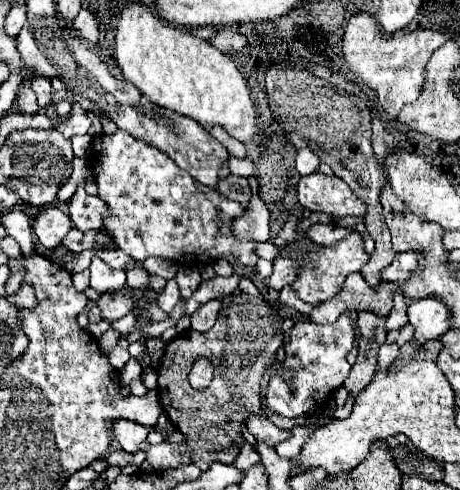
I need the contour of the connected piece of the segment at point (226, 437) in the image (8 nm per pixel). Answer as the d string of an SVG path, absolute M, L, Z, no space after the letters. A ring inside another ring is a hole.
M241 279L237 291L223 297L217 323L207 333L181 333L167 343L165 361L161 361L159 399L169 421L179 429L191 445L191 461L207 471L211 463L233 463L245 443L241 427L251 413L263 413L261 405L261 379L265 369L273 363L275 351L283 345L281 333L283 319L263 299L259 289ZM197 357L209 357L213 363L213 381L205 391L195 391L187 375Z

